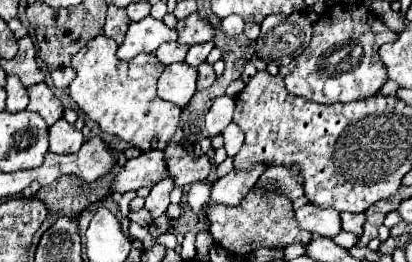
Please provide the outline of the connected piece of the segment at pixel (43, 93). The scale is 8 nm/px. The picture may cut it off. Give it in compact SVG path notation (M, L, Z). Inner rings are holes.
M40 82L28 88L28 96L30 96L30 104L26 106L30 112L38 112L48 126L52 126L58 118L62 118L64 106L60 104L60 100L50 92L50 88Z

